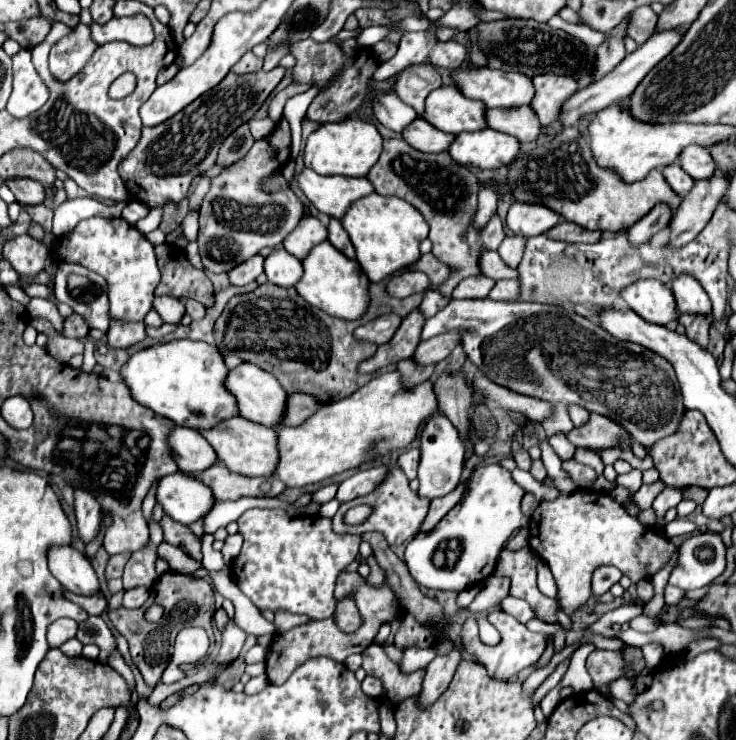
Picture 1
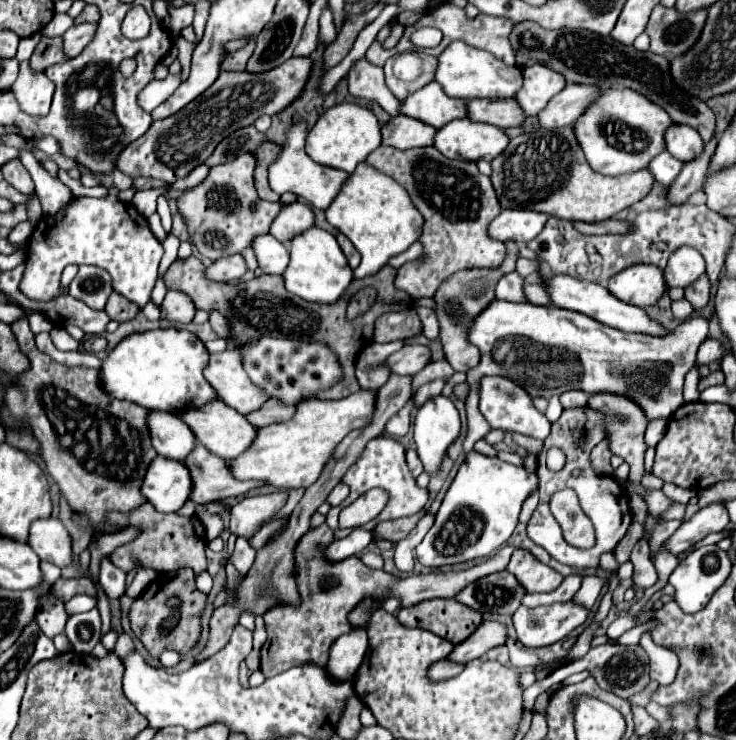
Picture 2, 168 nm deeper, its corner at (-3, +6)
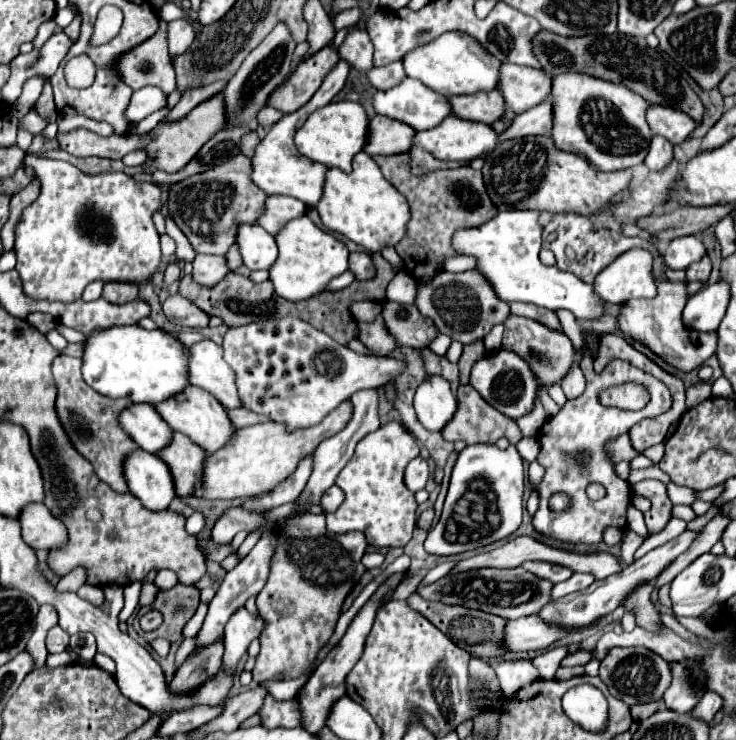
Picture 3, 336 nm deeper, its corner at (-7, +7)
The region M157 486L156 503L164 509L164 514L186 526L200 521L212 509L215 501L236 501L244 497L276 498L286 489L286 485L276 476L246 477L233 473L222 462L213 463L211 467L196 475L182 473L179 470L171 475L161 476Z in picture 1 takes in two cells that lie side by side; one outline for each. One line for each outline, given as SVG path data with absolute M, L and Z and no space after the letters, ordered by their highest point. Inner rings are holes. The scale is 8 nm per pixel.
M222 462L213 463L196 476L212 490L215 501L221 502L236 501L244 497L276 498L286 489L286 485L276 476L246 477L233 473Z
M180 470L161 476L157 486L156 503L164 509L164 514L182 525L200 521L215 503L207 485L201 483L196 475Z

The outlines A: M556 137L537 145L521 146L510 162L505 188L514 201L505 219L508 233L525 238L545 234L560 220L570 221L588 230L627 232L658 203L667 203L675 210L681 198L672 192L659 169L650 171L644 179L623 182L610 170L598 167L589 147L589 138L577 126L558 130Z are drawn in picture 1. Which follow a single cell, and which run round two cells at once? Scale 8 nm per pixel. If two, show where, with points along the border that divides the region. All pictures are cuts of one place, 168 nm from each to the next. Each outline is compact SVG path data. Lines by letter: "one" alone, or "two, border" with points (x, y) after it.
A: two, border (514, 202), (540, 203), (557, 212), (562, 218)

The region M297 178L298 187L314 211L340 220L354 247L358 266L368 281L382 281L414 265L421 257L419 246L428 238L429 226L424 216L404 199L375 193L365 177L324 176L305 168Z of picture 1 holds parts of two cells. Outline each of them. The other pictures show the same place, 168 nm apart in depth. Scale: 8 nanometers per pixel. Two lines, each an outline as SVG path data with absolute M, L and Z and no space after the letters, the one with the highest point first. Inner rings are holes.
M305 168L298 176L298 187L310 201L312 209L340 220L353 201L374 192L368 179L324 176Z
M375 192L353 201L340 223L350 237L358 266L372 283L414 265L421 257L420 243L429 234L428 223L413 205L399 197Z

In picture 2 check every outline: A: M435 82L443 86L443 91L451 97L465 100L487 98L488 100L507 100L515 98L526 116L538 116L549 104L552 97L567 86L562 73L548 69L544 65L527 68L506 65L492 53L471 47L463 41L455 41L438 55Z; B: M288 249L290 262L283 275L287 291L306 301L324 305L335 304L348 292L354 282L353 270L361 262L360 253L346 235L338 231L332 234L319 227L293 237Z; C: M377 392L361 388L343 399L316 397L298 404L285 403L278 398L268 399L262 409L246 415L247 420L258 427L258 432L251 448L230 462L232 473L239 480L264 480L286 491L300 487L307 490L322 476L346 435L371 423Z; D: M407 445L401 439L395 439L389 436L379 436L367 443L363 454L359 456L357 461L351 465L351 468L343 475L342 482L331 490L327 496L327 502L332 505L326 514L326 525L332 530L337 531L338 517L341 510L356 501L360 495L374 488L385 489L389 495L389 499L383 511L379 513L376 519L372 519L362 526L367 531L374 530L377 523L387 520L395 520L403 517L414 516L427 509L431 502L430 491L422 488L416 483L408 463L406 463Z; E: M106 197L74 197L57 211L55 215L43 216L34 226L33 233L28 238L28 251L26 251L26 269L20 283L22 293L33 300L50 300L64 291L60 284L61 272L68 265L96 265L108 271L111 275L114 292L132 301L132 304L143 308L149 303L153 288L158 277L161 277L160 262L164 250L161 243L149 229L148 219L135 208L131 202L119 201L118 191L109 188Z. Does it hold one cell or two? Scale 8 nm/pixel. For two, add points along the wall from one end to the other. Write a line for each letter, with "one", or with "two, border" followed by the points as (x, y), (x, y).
A: two, border (522, 68), (522, 86), (514, 97)
B: two, border (335, 234), (347, 263), (354, 269)
C: two, border (297, 404), (296, 410), (289, 420), (272, 422), (258, 428)
D: two, border (342, 482), (348, 485), (348, 494), (339, 504), (332, 506)
E: one

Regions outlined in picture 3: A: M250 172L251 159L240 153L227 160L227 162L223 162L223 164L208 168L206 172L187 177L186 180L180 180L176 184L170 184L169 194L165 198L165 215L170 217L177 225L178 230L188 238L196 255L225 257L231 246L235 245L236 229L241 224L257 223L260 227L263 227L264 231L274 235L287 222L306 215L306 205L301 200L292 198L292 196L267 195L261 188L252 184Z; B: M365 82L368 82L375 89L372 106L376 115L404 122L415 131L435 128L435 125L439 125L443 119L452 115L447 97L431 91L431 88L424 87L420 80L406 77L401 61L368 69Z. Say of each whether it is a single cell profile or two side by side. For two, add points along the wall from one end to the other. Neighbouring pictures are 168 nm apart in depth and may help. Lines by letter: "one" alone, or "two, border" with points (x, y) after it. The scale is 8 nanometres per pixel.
A: two, border (267, 195), (263, 200), (263, 210), (256, 218), (256, 222)
B: two, border (405, 77), (390, 87), (375, 90)

